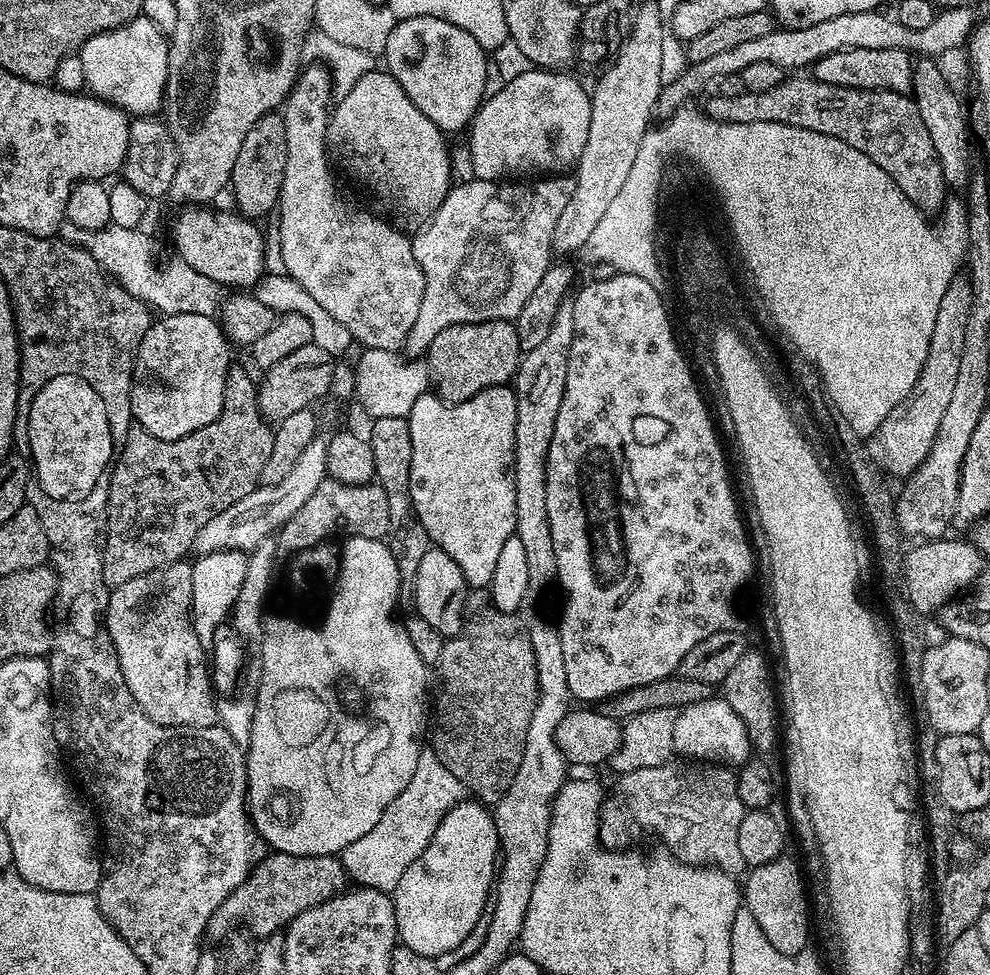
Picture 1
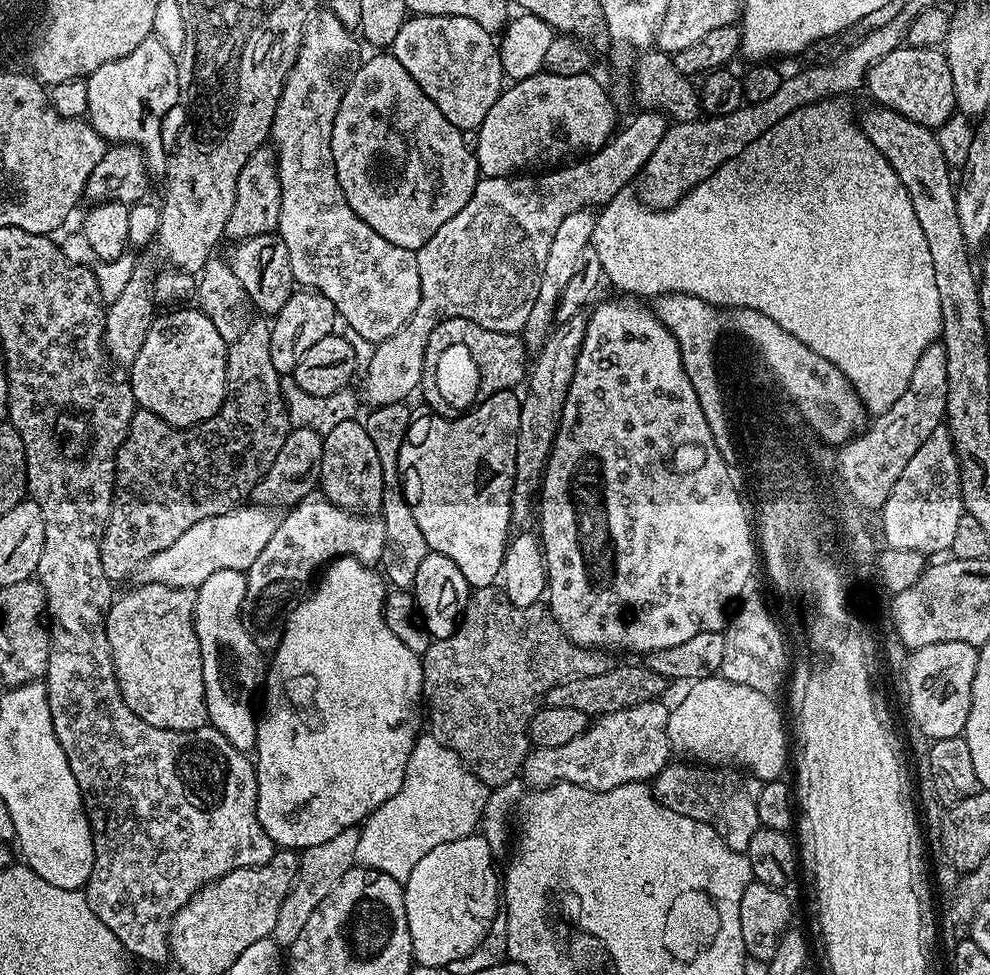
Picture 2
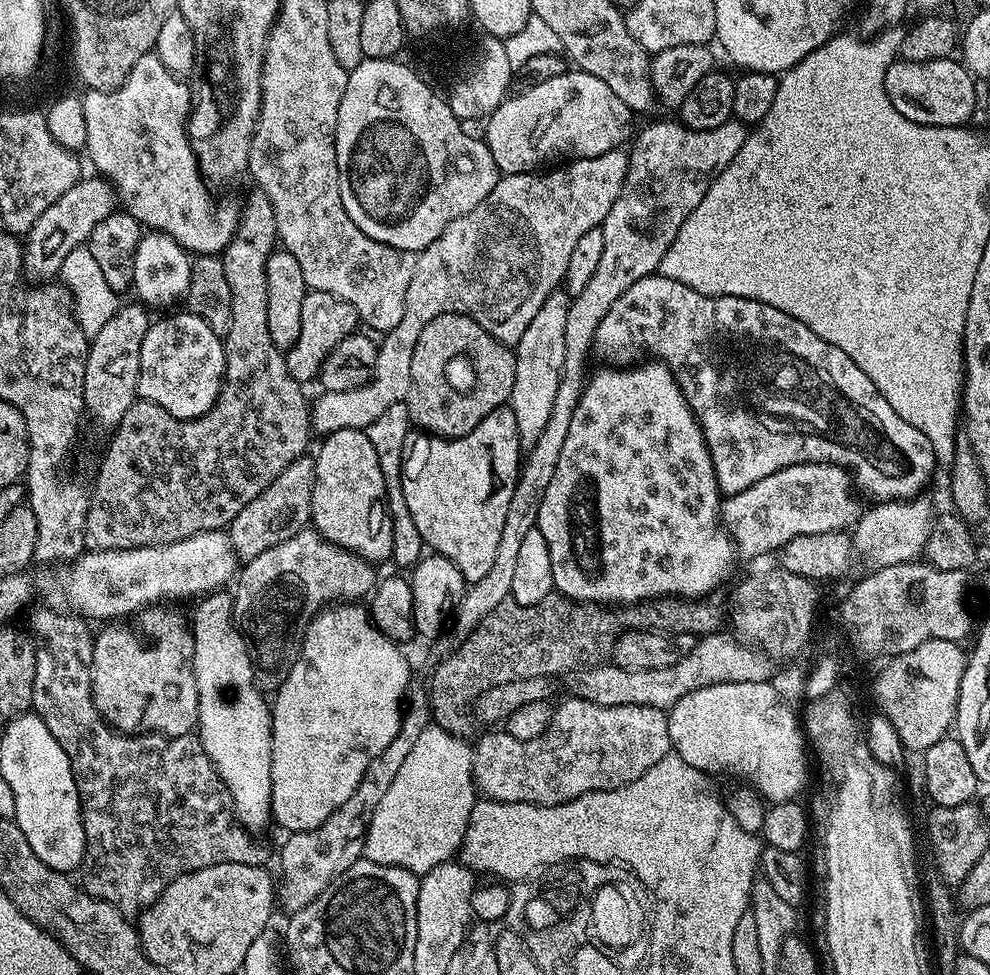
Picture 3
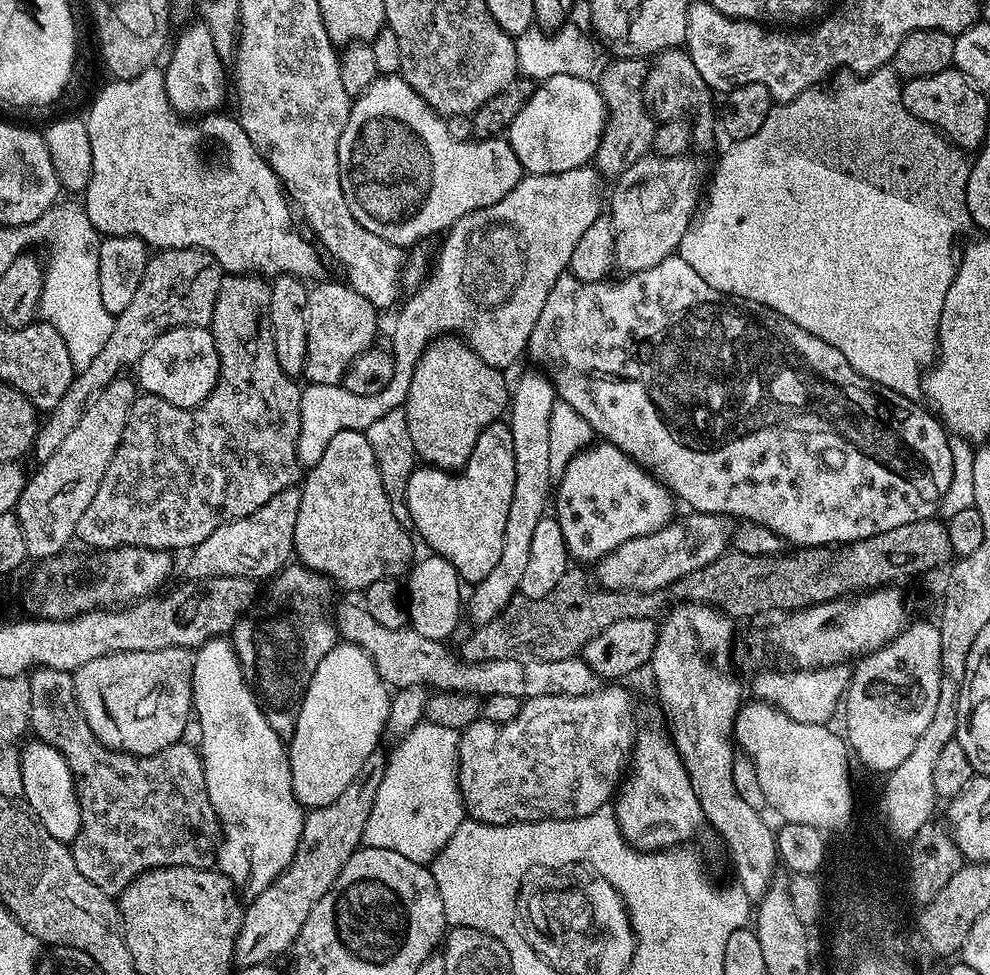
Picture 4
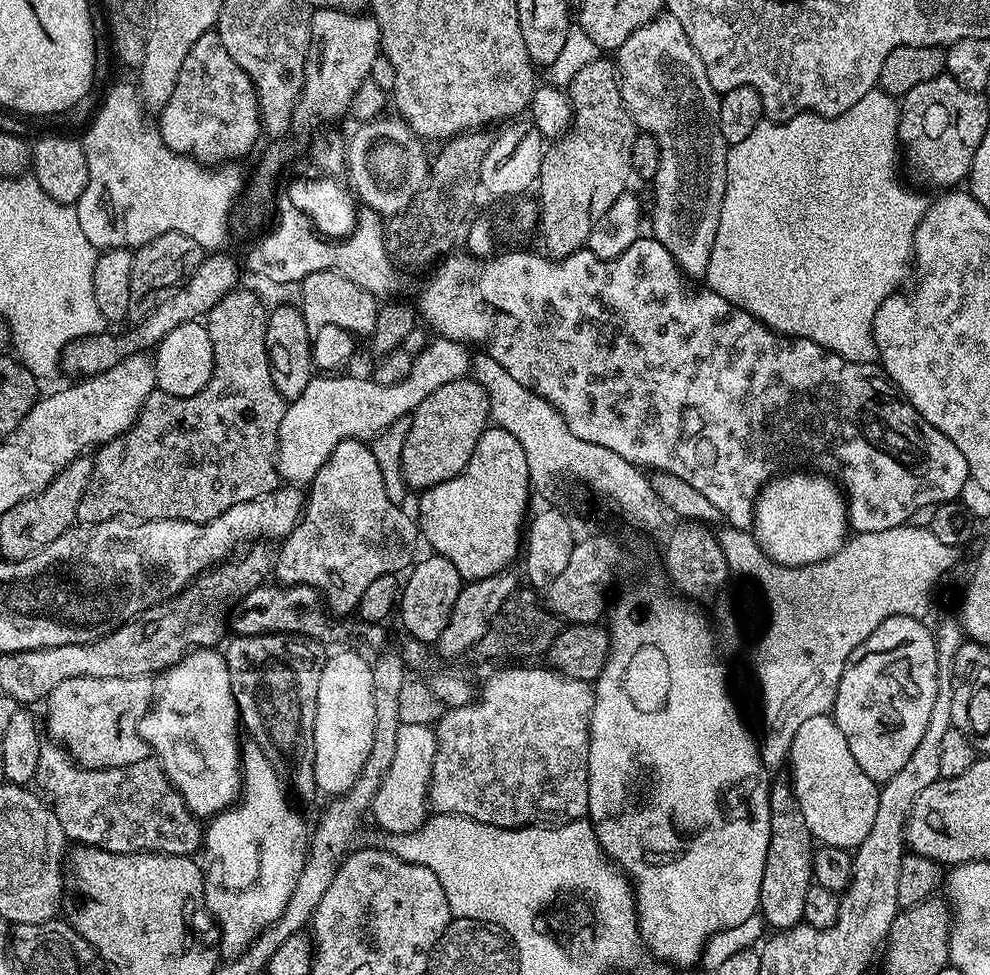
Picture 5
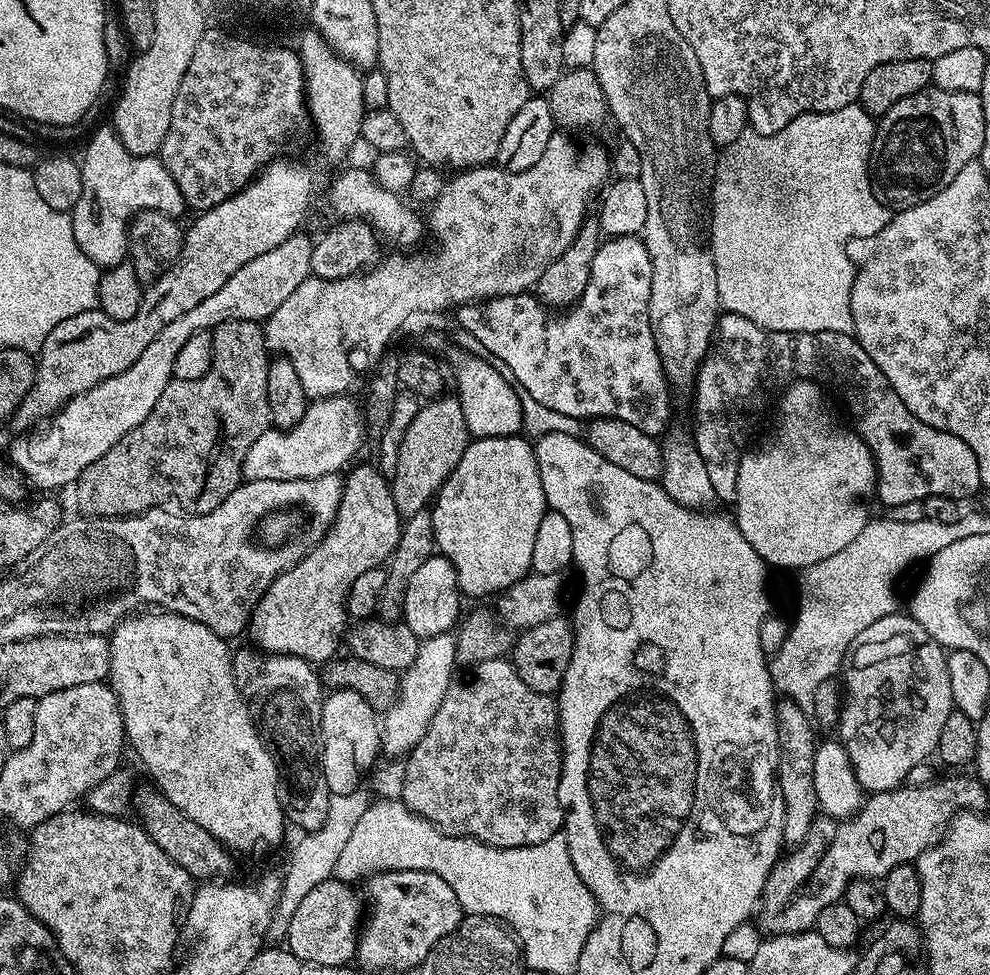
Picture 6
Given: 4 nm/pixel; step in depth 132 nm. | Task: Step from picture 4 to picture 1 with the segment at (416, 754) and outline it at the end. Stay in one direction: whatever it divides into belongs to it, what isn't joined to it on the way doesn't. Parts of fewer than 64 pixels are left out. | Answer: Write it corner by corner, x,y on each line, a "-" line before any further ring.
431,750
421,751
418,767
410,777
406,790
386,806
382,818
374,830
362,834
358,842
350,842
343,852
339,853
340,861
348,872
348,879
353,885
361,888
373,888
379,892
395,893
402,874
406,874
406,866
426,850
430,838
434,838
434,830
438,830
438,822
455,804
465,799
466,789

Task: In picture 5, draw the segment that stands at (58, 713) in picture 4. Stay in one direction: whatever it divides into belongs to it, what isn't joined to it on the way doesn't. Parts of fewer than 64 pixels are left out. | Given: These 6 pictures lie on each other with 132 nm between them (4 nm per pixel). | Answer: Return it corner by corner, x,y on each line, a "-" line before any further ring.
51,743
40,745
35,783
48,791
50,807
58,822
62,822
62,830
69,841
76,840
72,842
106,852
161,852
171,856
192,856
201,851
204,842
201,821
188,809
182,794
178,794
166,778
157,760
149,758
121,768
83,768
73,760
67,748

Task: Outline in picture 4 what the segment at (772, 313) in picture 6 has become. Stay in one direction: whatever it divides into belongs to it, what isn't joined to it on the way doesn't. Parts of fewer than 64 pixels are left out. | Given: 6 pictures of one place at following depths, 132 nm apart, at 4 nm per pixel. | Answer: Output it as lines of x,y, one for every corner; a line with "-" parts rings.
885,66
861,76
844,74
840,78
841,80
833,88
828,88
829,86
807,88
805,92
798,94
798,98
773,103
770,114
766,118
766,122
762,122
762,127
758,130
758,134
750,134
750,138
733,140
727,145
729,148
721,154
720,161
717,162
716,169
712,172
712,181
708,184
708,201
705,204
703,201
702,207
698,212
698,219
682,238
678,254
704,281
710,282
710,286
714,286
714,290
725,292
728,296
737,296
750,302
758,302
762,306
782,314
782,318
790,318
790,322
794,322
794,326
802,326
802,330
814,334
814,338
822,338
822,342
830,342
830,346
842,350
842,354
846,354
846,362
850,362
850,366
854,370
858,370
858,374
862,374
870,382
894,390
898,394
905,396
907,400
919,401
922,396
922,377
929,365
935,361
938,351
942,306
946,302
946,294
956,277
956,267
960,264
962,252
959,247
956,249
956,239
963,232
973,231
974,228
970,218
970,210
966,206
966,182
970,178
970,170
972,169
970,156
965,149
958,148
955,144
951,143
947,136
941,136
935,128
931,128
926,122
914,118
914,114
910,114
910,110
906,110
906,106
902,102
902,94
900,93
902,81
891,66

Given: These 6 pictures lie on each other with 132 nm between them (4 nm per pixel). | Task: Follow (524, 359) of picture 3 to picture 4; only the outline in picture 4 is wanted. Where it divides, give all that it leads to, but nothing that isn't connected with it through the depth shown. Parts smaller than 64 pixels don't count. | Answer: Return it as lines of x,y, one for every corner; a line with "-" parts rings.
543,371
524,372
520,381
514,384
510,392
510,427
514,438
514,498
510,498
510,514
506,514
506,534
502,534
502,555
498,557
498,563
494,570
486,574
481,584
471,589
472,597
466,600
466,616
473,620
473,625
479,626
498,618
502,610
516,597
520,591
522,573
526,570
528,559
530,559
530,542
534,538
534,530
538,522
546,515
550,508
550,493
554,488
554,477
550,472
550,420
551,408
558,399
556,387
552,385
551,379

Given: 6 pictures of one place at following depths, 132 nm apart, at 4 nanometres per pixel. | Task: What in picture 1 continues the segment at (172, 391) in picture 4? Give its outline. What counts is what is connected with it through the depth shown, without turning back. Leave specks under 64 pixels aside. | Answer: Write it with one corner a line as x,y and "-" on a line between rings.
170,314
153,319
146,338
138,346
136,369
132,372
132,418
139,427
146,429
154,438
177,440
210,426
224,405
224,387
228,381
228,348
230,341
224,329
213,317
206,314

